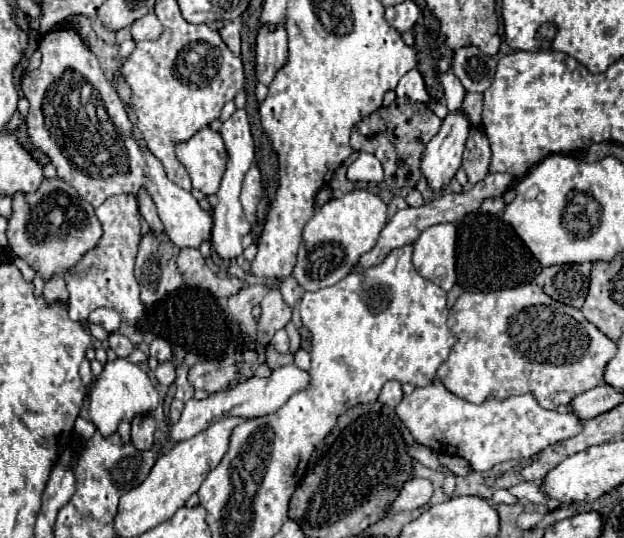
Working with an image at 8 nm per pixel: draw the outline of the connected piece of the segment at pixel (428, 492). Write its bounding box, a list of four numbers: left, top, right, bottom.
[388,479,432,515]

